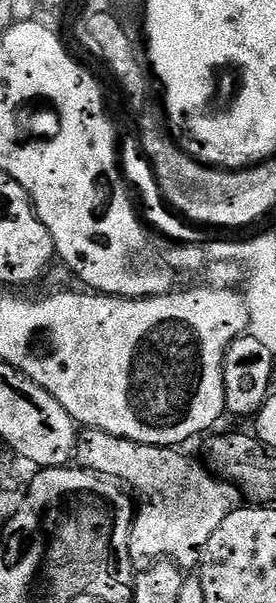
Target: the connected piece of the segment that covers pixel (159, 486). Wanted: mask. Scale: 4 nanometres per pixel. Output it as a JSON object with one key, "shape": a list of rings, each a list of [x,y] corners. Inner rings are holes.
{"shape":[[[88,428],[78,433],[74,459],[78,467],[100,472],[126,486],[137,497],[137,515],[129,538],[129,558],[136,570],[149,568],[161,560],[169,560],[184,570],[198,569],[209,538],[241,504],[241,493],[235,485],[216,476],[200,461],[199,465],[178,447],[142,444]]]}

